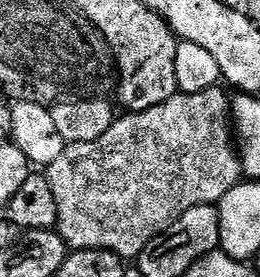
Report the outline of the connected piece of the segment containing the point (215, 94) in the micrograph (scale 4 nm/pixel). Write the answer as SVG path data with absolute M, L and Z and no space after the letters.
M222 85L205 92L180 92L165 100L165 104L157 104L157 108L116 117L109 132L97 140L64 145L61 156L46 167L45 173L57 200L57 229L68 247L71 250L108 250L124 260L138 259L145 244L185 216L189 208L216 205L225 192L238 186L244 177L243 164L233 145L226 92Z

